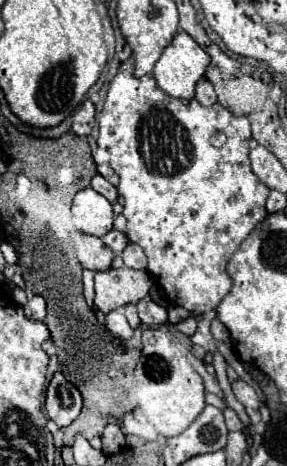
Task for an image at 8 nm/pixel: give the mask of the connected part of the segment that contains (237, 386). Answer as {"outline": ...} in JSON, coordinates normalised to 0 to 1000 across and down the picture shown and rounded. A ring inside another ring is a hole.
{"outline":[[[829,813],[829,818],[808,822],[808,839],[815,839],[822,856],[857,873],[857,886],[871,895],[871,908],[878,912],[899,912],[906,908],[906,882],[899,882],[906,878],[906,861],[899,861],[885,835],[871,826],[857,826],[850,818]]]}

